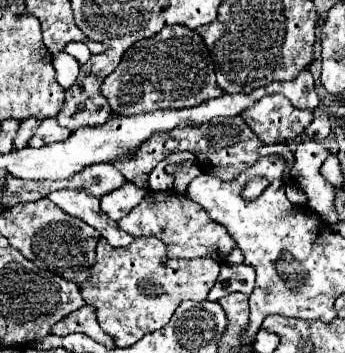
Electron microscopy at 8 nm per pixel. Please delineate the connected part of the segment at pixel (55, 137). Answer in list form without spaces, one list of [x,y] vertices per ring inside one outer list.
[[[44,119],[42,125],[38,127],[38,131],[32,135],[32,139],[28,141],[28,147],[42,147],[42,145],[50,145],[50,143],[58,143],[64,141],[68,137],[68,129],[62,129],[56,119]]]

